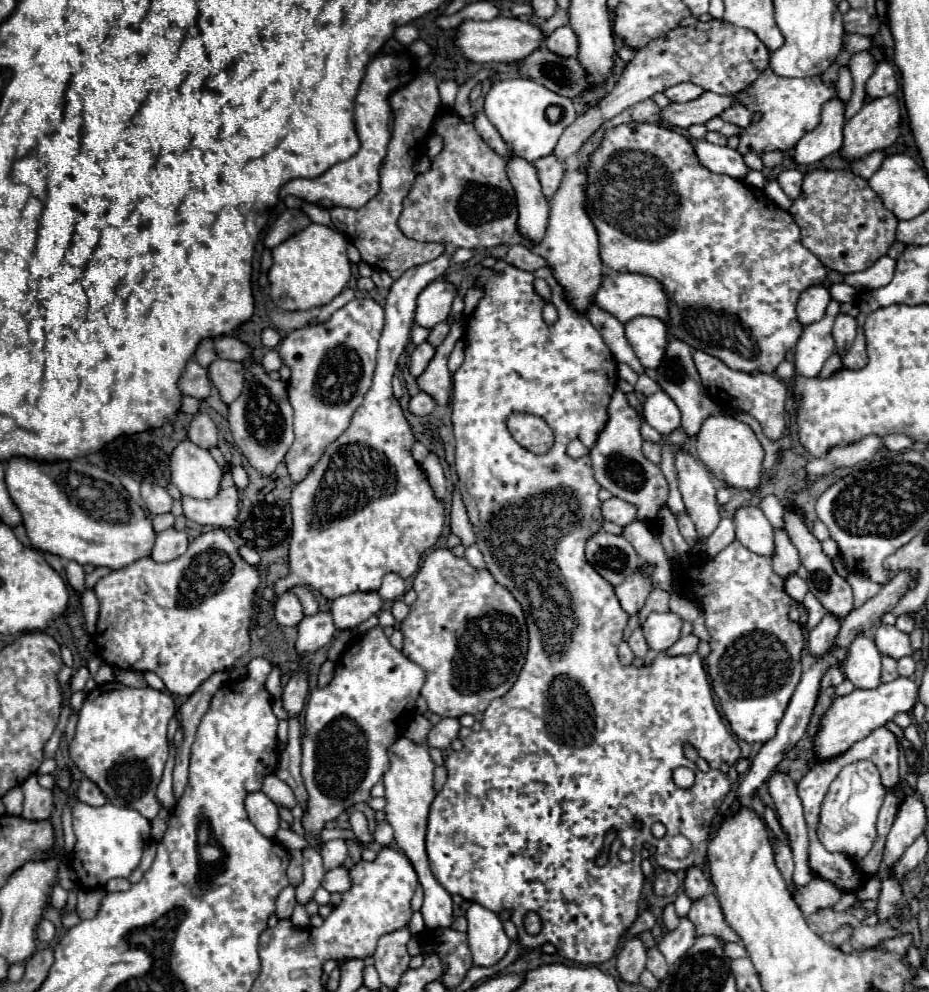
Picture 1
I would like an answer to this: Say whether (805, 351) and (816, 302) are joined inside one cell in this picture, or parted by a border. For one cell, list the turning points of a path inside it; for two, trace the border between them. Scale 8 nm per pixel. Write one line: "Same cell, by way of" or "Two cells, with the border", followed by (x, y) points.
Two cells, with the border (803, 326), (816, 323), (820, 318), (823, 318), (832, 300)

